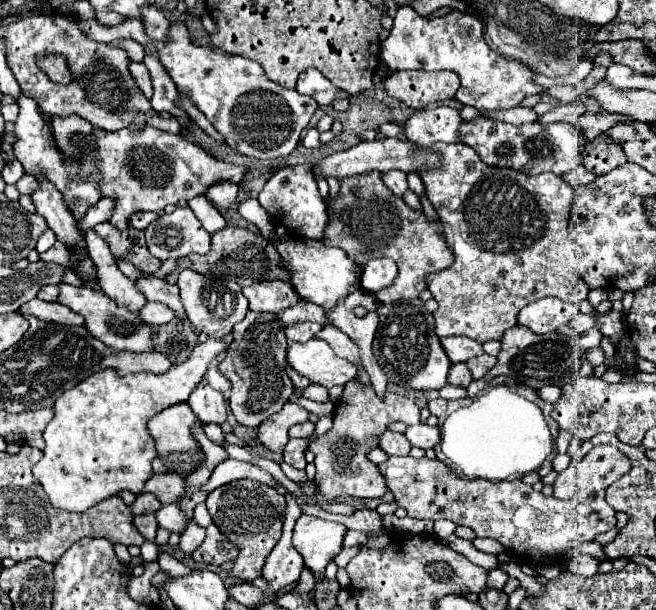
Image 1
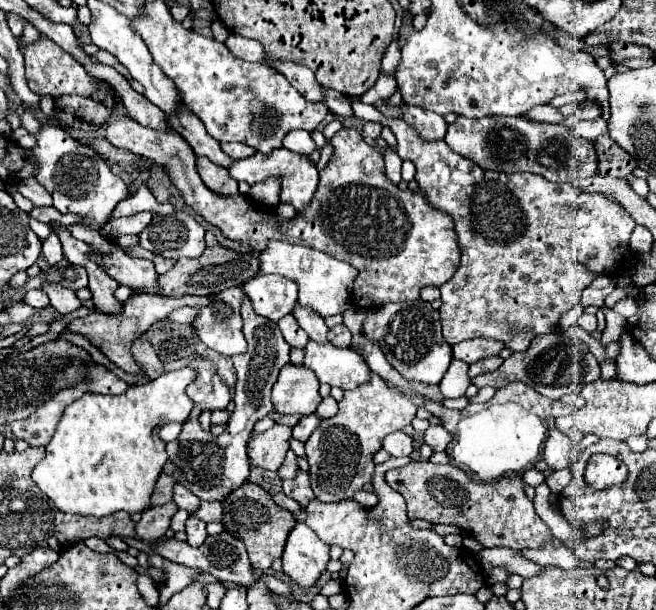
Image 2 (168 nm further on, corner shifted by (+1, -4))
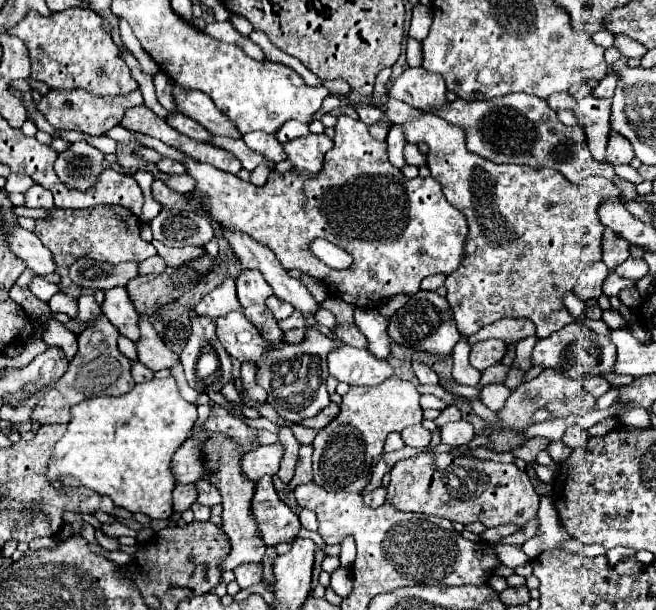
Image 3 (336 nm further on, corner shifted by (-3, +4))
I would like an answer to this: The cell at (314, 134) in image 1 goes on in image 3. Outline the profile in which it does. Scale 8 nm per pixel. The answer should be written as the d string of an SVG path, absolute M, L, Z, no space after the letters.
M289 120L289 124L283 124L281 126L281 132L277 132L277 140L279 142L289 142L289 140L295 140L295 138L303 138L303 136L309 136L309 126L307 124L301 124L299 120Z

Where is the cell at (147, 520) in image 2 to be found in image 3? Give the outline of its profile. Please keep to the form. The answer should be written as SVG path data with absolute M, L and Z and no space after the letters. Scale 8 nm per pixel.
M193 484L175 486L175 490L173 490L173 514L179 514L179 512L191 508L195 498L197 498L197 492L195 492Z

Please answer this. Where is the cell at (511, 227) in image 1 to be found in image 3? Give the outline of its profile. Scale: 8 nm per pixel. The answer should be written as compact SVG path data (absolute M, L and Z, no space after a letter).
M421 112L419 116L415 118L409 118L407 122L401 124L403 128L403 134L407 138L407 142L411 144L419 144L419 142L425 142L429 146L429 152L427 152L427 166L431 170L431 176L443 186L443 194L447 198L449 204L453 204L459 212L465 214L467 222L469 222L469 236L467 236L467 242L465 242L465 262L453 272L447 276L445 280L445 288L447 288L447 302L453 310L453 316L457 320L457 330L463 338L469 338L473 336L475 332L479 332L483 326L487 324L493 324L497 320L503 320L503 318L527 318L535 324L537 332L535 336L537 338L547 338L549 334L561 330L563 326L567 326L569 322L573 322L573 316L565 310L563 306L563 296L575 288L575 284L579 282L579 274L595 264L595 262L601 262L601 236L603 236L603 230L605 226L601 226L599 222L599 216L597 216L597 204L601 204L603 198L619 198L619 192L617 188L609 182L609 180L603 180L601 176L589 176L587 180L583 180L581 184L573 184L569 180L565 180L565 176L561 176L559 172L555 172L553 168L531 168L531 166L525 166L525 164L495 164L495 162L489 162L473 152L469 152L465 148L465 140L461 138L461 128L451 128L443 118L431 114L431 112Z

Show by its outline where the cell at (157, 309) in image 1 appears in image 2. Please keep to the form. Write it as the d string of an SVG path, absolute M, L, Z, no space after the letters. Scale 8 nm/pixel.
M179 308L169 316L169 320L179 324L193 324L193 318L197 318L197 308Z

